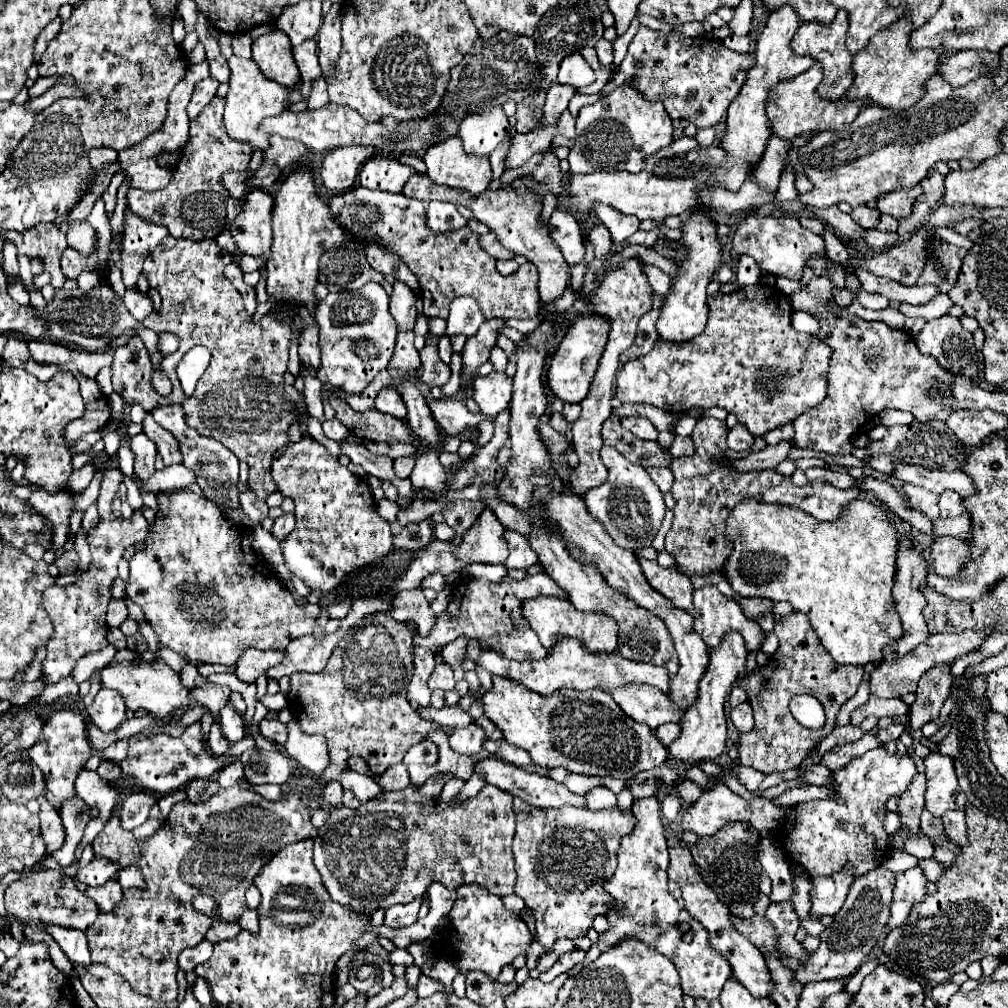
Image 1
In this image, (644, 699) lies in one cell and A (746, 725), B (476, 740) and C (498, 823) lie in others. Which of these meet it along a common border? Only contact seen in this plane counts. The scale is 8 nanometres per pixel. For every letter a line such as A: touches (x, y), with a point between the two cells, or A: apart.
A: apart
B: apart
C: apart

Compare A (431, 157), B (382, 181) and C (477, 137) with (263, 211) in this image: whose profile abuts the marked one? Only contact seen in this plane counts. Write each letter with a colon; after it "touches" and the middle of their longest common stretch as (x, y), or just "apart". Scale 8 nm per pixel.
A: apart
B: apart
C: apart

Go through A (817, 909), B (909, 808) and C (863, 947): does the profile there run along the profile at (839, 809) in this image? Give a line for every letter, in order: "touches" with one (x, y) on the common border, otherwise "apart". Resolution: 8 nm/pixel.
A: touches (837, 871)
B: touches (907, 786)
C: touches (869, 871)

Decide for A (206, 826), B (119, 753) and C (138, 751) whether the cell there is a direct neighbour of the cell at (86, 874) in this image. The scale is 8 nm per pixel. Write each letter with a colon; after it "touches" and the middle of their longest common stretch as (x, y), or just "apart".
A: touches (110, 859)
B: apart
C: apart

